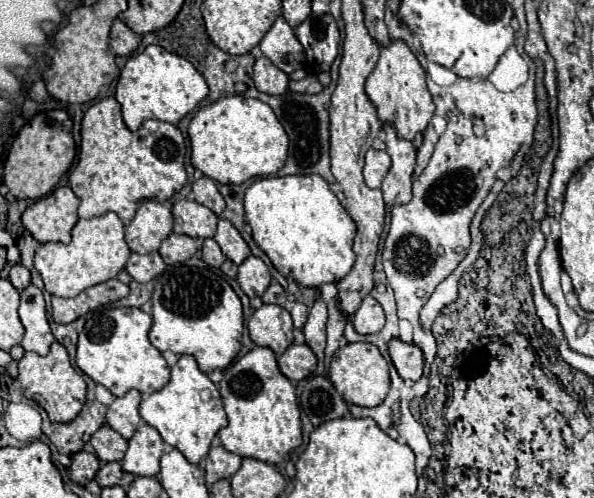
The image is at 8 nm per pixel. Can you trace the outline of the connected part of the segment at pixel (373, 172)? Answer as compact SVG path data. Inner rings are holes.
M369 149L365 155L365 167L363 167L363 177L365 177L367 187L377 189L383 177L387 175L389 167L391 167L391 157L385 151Z

